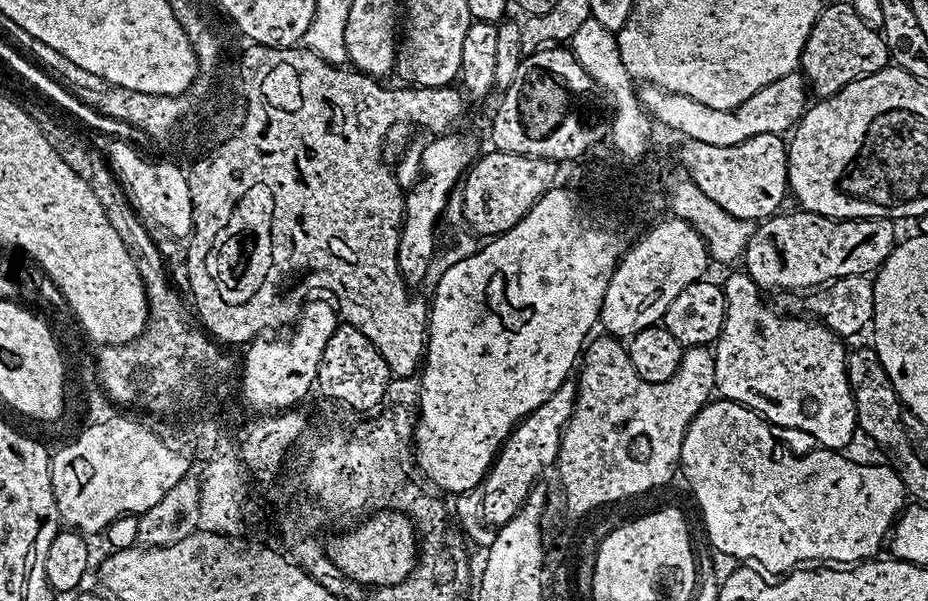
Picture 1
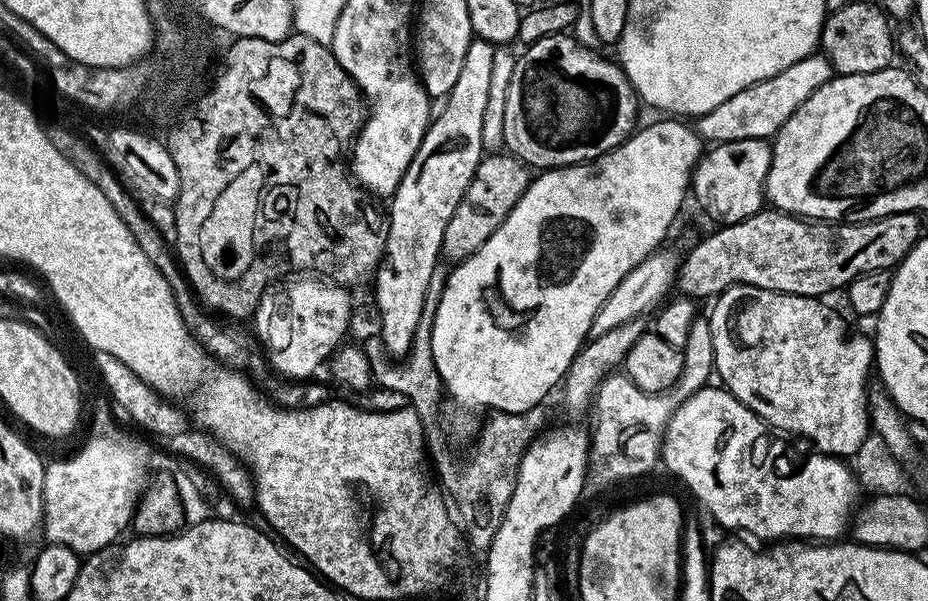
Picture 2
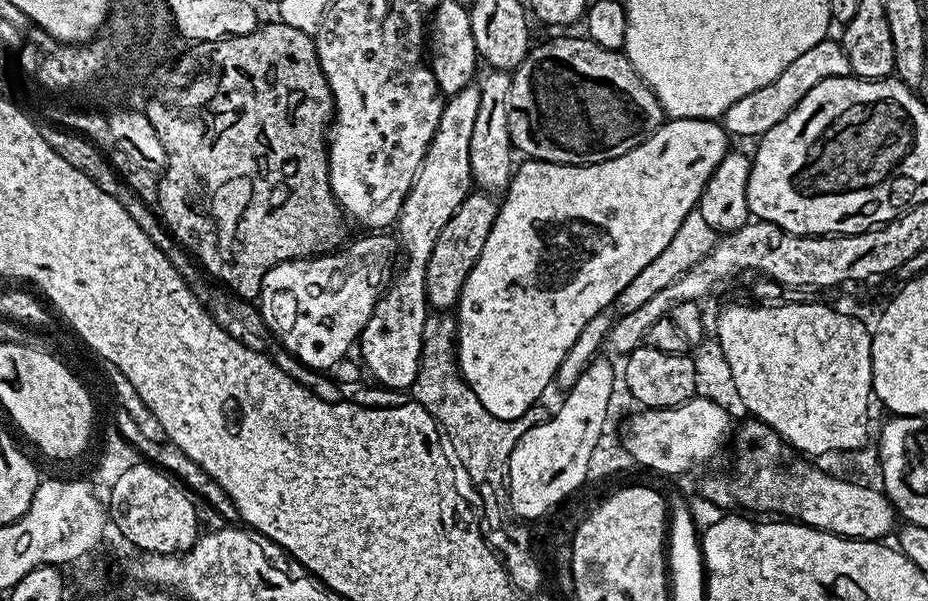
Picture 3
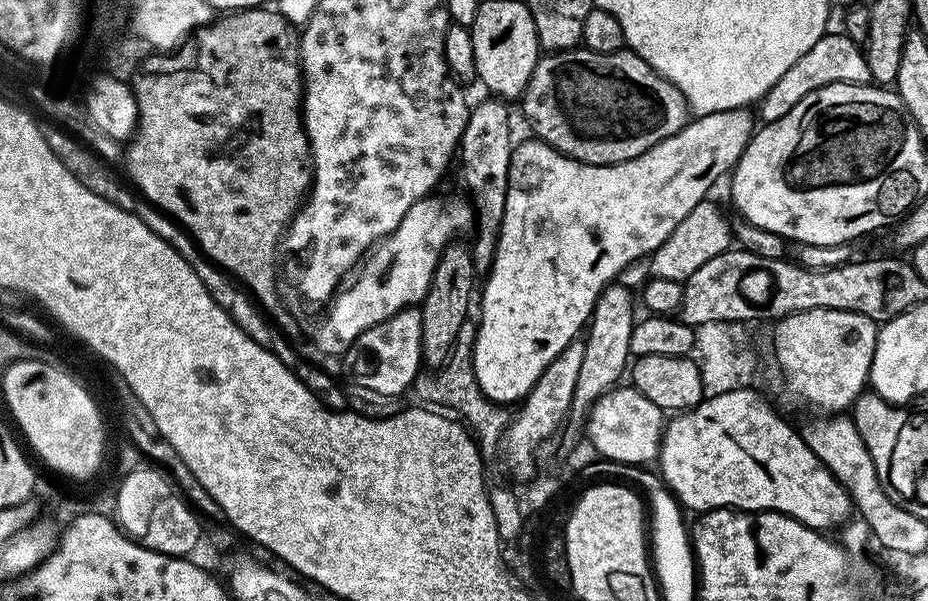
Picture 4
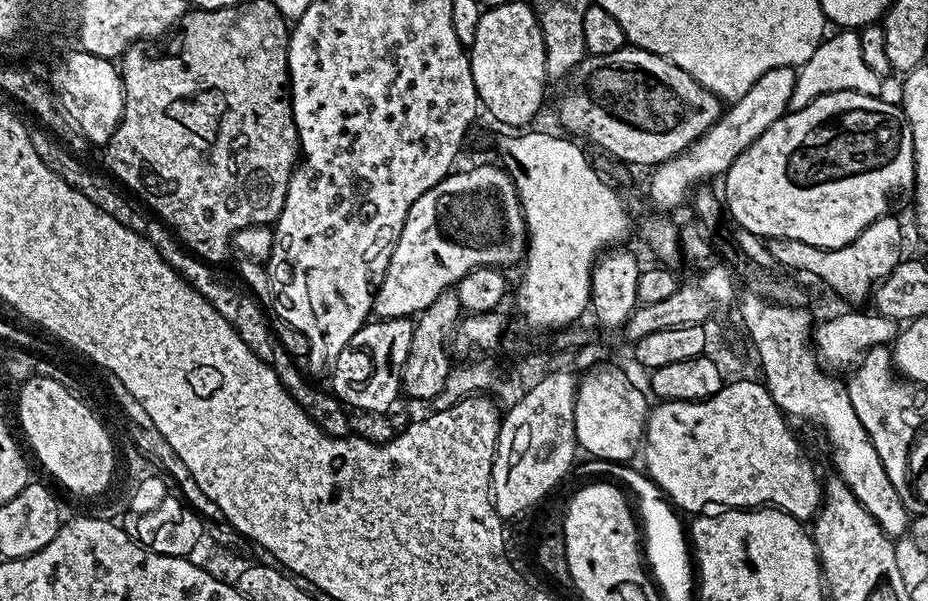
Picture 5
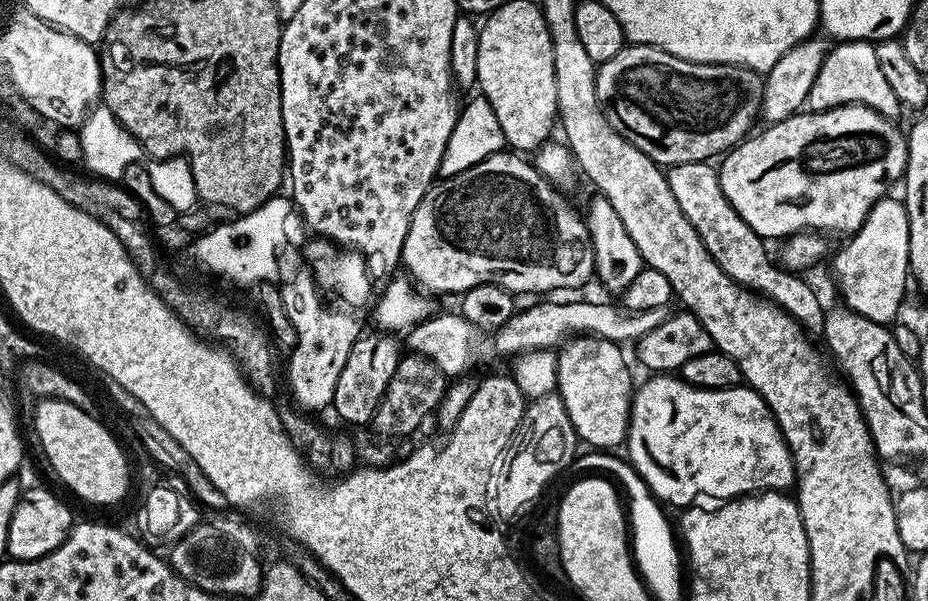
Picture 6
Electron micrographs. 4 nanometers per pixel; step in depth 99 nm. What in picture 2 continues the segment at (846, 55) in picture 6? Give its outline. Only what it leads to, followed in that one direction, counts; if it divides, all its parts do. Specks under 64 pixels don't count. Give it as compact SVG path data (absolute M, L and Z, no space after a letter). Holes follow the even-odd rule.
M813 54L794 62L794 66L786 66L778 74L750 86L746 90L738 90L734 98L726 98L722 106L714 106L706 114L702 114L695 121L694 127L700 134L701 141L711 142L713 145L734 142L742 138L754 138L755 140L768 140L775 137L776 132L826 82L832 80L834 73L830 62L822 54Z

